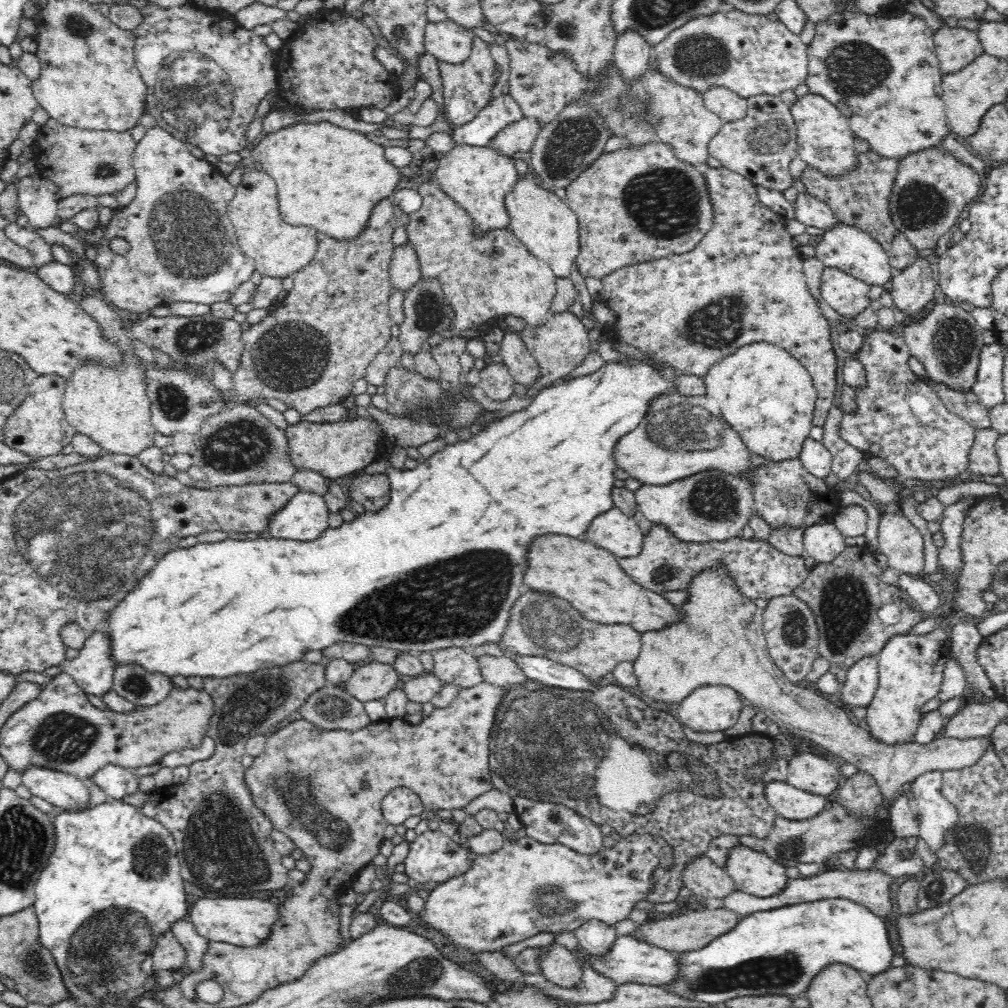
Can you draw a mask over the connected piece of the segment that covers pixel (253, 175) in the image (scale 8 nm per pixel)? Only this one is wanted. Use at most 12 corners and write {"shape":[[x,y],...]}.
{"shape":[[248,169],[227,218],[262,276],[288,277],[322,235],[288,224],[277,184]]}

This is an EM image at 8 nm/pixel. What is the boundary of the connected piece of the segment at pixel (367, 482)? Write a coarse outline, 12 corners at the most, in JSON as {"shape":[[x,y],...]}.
{"shape":[[386,473],[359,476],[348,495],[366,511],[390,502]]}

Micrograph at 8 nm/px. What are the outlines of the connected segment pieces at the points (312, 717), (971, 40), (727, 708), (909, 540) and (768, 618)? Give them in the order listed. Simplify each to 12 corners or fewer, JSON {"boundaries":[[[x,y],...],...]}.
{"boundaries":[[[337,684],[299,712],[318,731],[356,732],[372,723],[364,703]],[[942,26],[933,34],[943,74],[984,53],[976,31]],[[724,685],[695,688],[676,706],[696,732],[728,730],[746,702]],[[898,512],[884,514],[878,552],[914,576],[924,568],[922,534]],[[794,593],[763,608],[766,648],[794,684],[821,657],[811,608]]]}

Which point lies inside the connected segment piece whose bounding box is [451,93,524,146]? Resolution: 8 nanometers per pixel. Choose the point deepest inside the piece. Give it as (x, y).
(502, 110)

